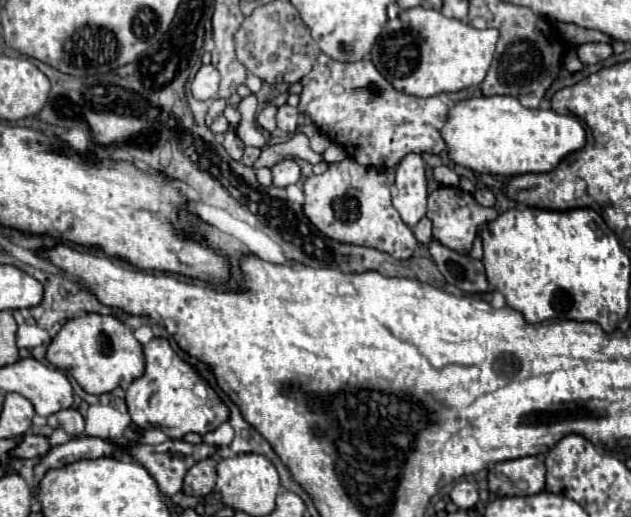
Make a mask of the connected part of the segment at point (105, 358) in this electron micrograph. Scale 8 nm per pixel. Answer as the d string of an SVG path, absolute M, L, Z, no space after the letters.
M85 313L69 319L49 343L47 361L57 369L67 371L91 395L111 393L115 387L129 385L139 379L145 369L143 347L133 331L117 317L99 313Z

